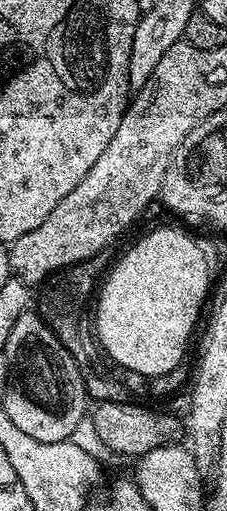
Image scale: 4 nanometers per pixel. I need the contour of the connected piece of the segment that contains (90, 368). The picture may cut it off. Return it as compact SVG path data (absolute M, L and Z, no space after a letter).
M112 247L104 248L99 254L87 258L83 262L75 262L71 266L54 272L44 281L40 289L41 297L36 297L35 308L45 325L50 328L63 342L63 346L75 358L79 366L79 374L85 383L85 394L90 401L106 404L126 403L130 393L119 375L117 363L109 359L109 355L101 347L97 339L95 317L97 314L97 297L101 294L101 285L105 283L106 275L114 263L115 252Z

